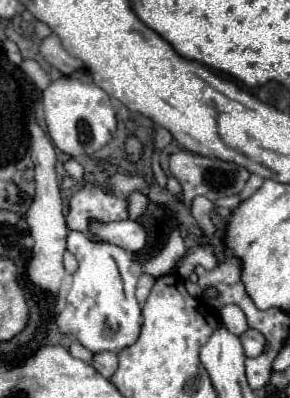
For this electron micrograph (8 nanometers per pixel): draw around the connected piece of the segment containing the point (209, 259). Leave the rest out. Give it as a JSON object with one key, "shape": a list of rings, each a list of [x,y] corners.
{"shape":[[[199,246],[199,248],[193,248],[187,252],[187,258],[183,262],[183,266],[177,270],[181,274],[181,278],[187,278],[195,266],[203,266],[205,270],[211,270],[217,266],[217,260],[215,260],[215,254],[209,246]]]}

